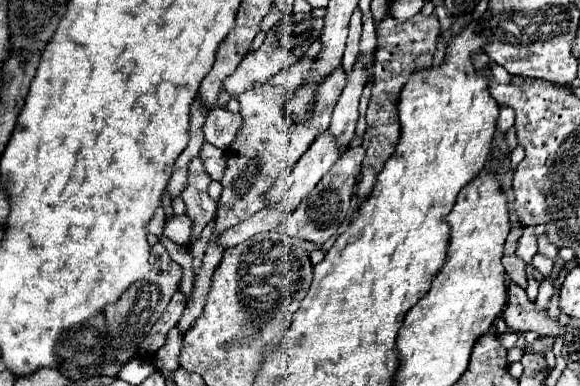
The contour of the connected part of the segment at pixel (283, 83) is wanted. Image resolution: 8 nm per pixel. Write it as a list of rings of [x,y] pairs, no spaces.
[[[302,58],[298,64],[292,64],[290,68],[278,72],[266,84],[258,84],[248,92],[242,92],[238,96],[240,102],[240,114],[244,118],[244,126],[238,132],[236,140],[232,142],[232,148],[226,150],[226,172],[222,178],[222,194],[220,194],[220,206],[216,216],[214,232],[220,234],[234,224],[246,220],[248,216],[256,214],[262,208],[262,194],[276,182],[276,178],[282,172],[290,172],[294,164],[300,160],[300,156],[312,146],[314,138],[328,130],[330,114],[334,110],[334,104],[346,86],[346,74],[340,68],[334,68],[330,76],[326,76],[320,84],[316,84],[316,102],[314,102],[314,116],[302,122],[290,122],[286,116],[286,100],[292,100],[294,94],[304,86],[306,74],[310,74],[310,68],[316,64],[316,58]]]

